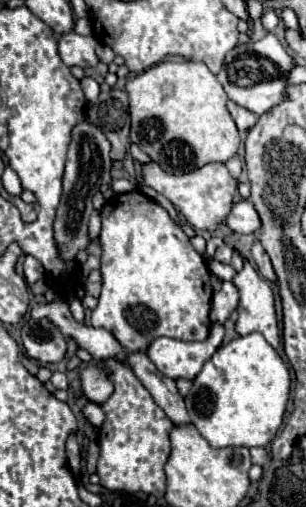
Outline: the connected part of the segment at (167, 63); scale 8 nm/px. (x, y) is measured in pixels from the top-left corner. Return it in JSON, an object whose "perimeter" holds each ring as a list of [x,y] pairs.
{"perimeter":[[[178,56],[166,59],[148,71],[136,75],[126,83],[126,93],[130,99],[130,119],[132,131],[130,139],[144,153],[150,155],[154,163],[158,163],[168,175],[182,175],[196,171],[208,163],[226,163],[232,159],[240,147],[240,135],[234,119],[226,109],[226,91],[218,83],[218,79],[210,73],[204,63],[185,61]]]}

